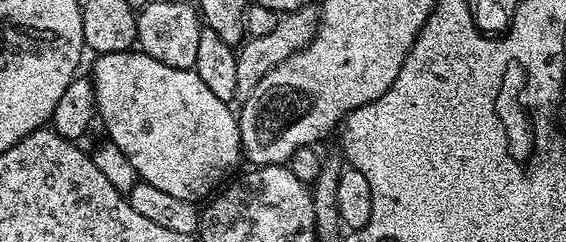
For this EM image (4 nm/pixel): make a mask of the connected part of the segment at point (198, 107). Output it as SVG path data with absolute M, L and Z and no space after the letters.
M134 49L100 54L94 60L95 109L101 122L103 118L107 125L109 142L128 158L138 177L153 184L153 188L192 204L198 203L198 198L206 199L228 177L226 174L234 168L235 161L240 161L236 111L209 92L205 80L197 76L194 68L169 68L169 64L161 64L153 56Z

